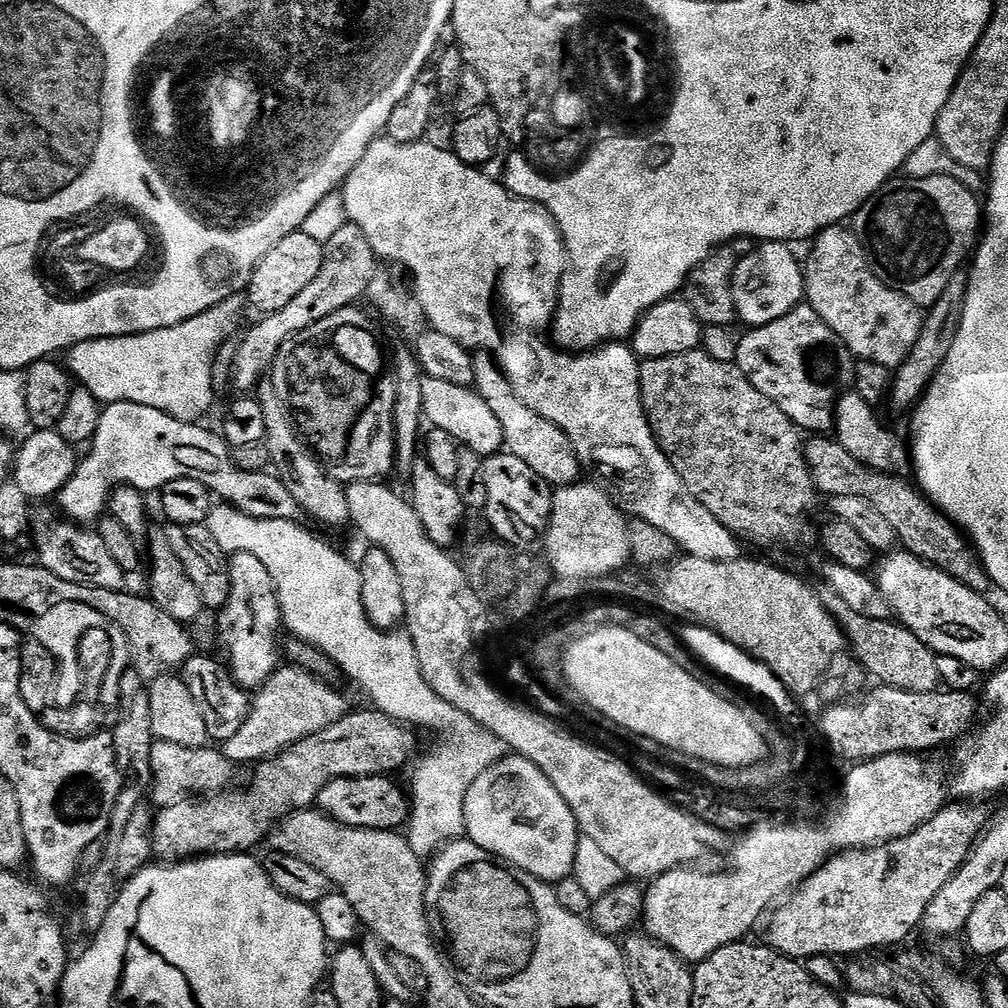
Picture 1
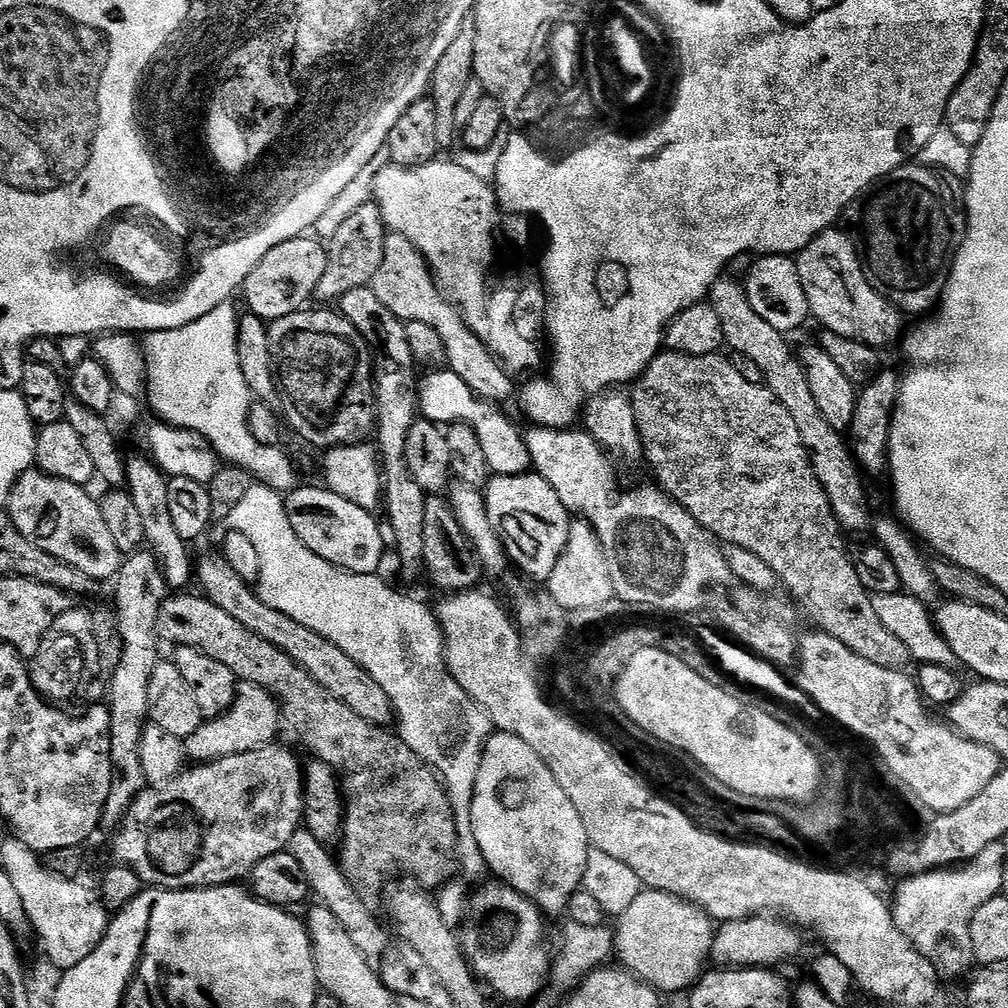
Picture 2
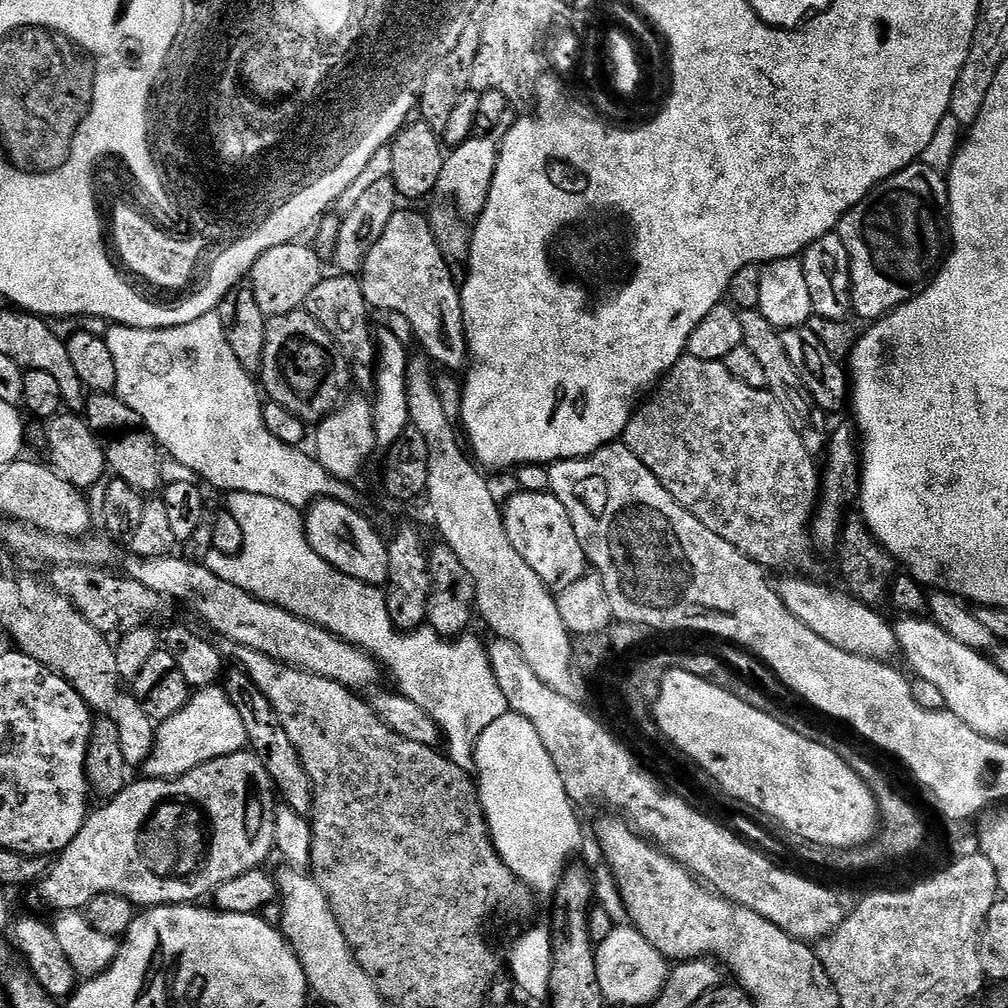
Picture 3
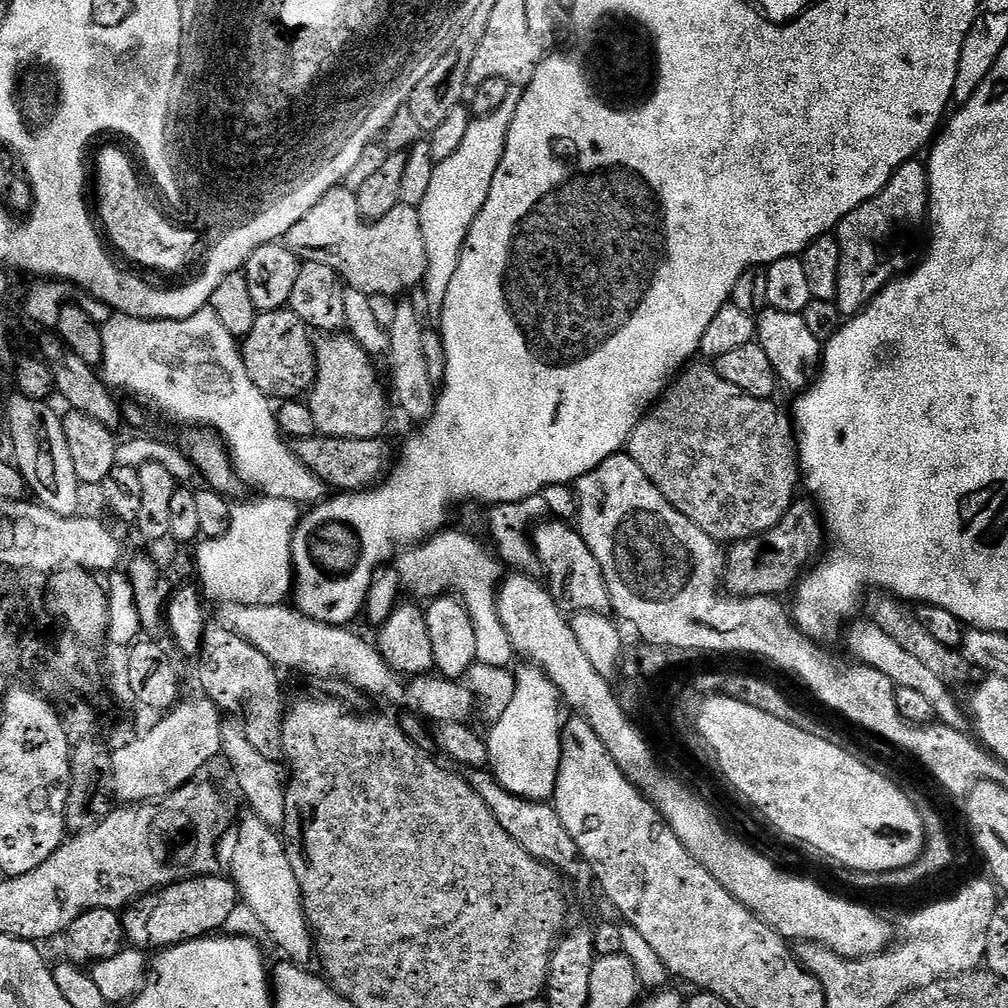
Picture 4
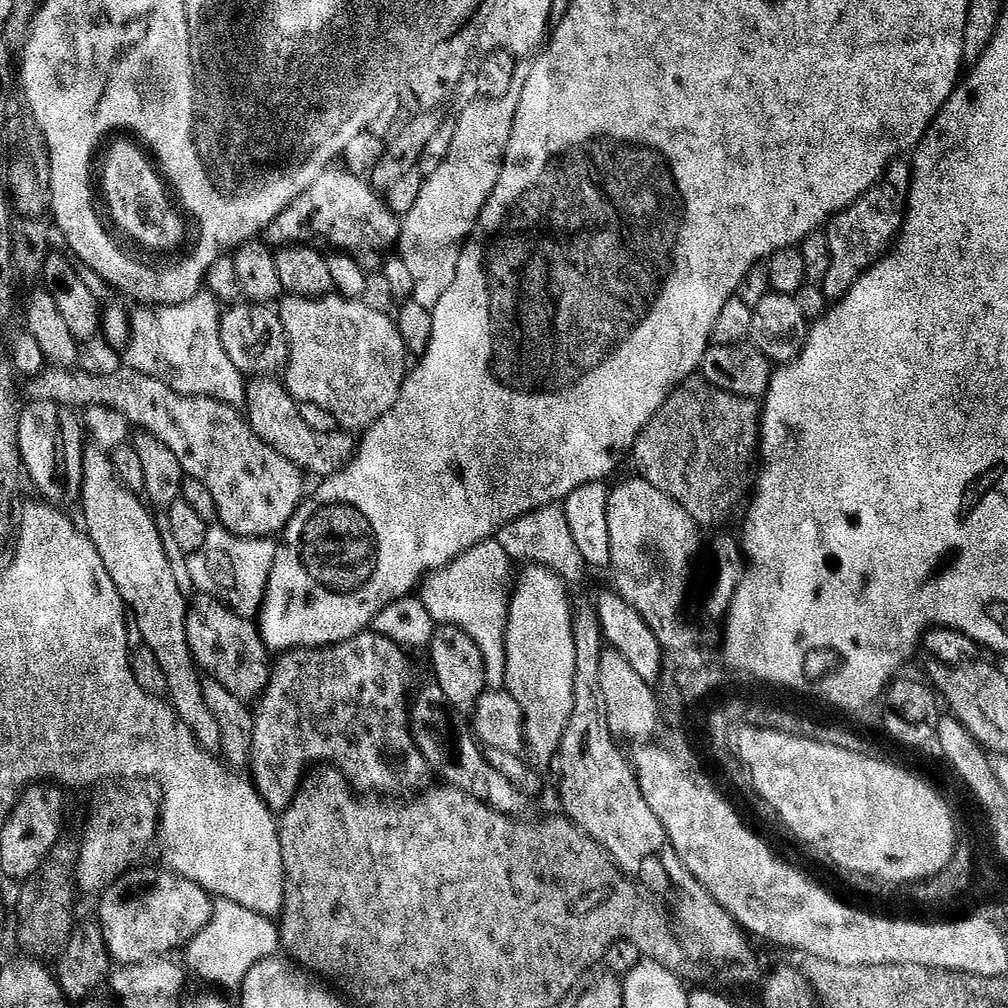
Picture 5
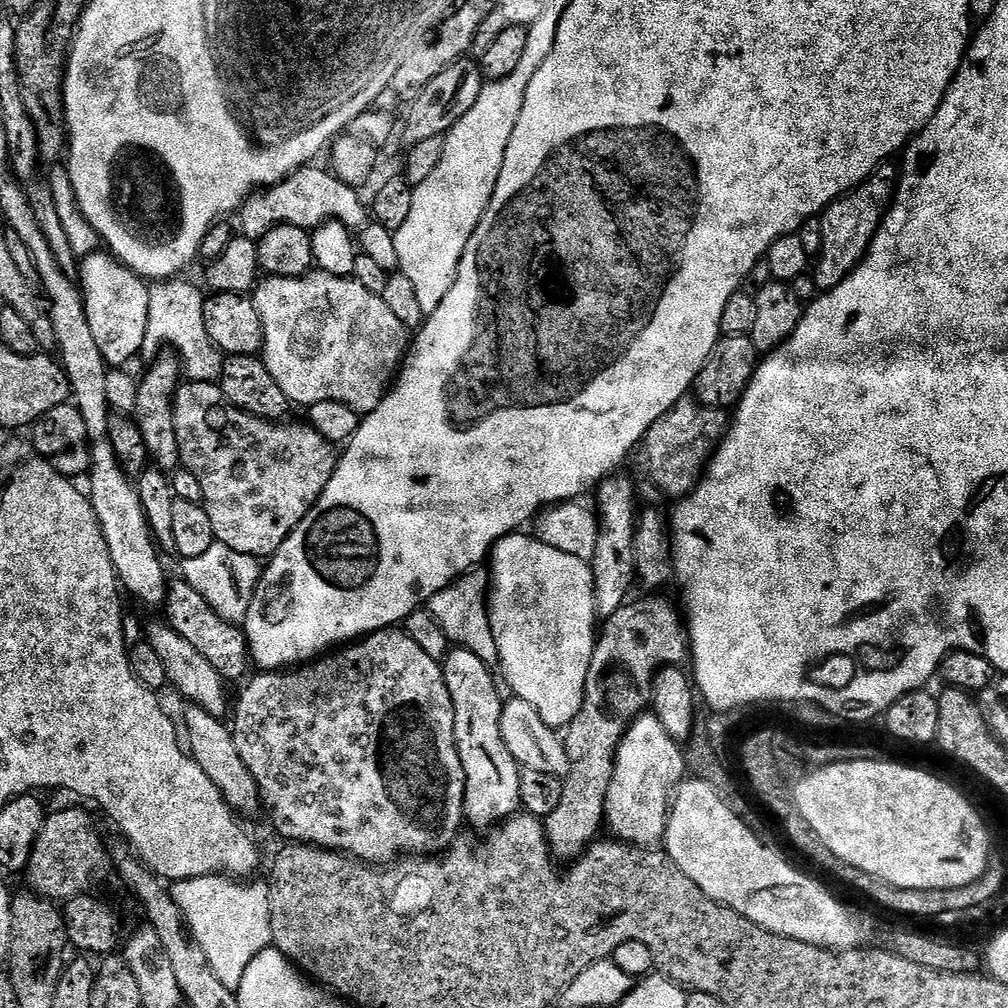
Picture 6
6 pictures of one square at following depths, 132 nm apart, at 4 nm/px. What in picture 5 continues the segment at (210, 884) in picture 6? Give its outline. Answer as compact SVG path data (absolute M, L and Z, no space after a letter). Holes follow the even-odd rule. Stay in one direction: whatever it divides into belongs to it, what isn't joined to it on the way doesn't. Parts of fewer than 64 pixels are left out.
M217 899L212 905L212 921L206 930L186 945L187 967L192 967L208 984L239 989L254 965L273 959L280 951L280 930L269 917L254 914L254 910L238 906L238 902Z

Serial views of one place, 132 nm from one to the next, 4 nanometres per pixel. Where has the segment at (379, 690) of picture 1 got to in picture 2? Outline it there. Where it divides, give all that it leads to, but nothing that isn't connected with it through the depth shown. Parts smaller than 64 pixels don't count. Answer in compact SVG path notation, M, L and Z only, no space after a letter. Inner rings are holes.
M259 482L253 483L242 502L238 502L234 512L226 521L227 527L234 532L246 534L250 542L254 542L258 550L258 558L262 558L262 570L258 581L259 598L273 610L282 610L286 618L294 618L294 622L302 622L314 634L322 634L342 654L350 654L382 690L392 703L395 719L400 720L398 735L418 758L423 760L429 768L444 782L444 788L450 798L450 806L456 823L456 855L458 864L464 869L447 883L441 885L437 891L436 901L442 922L456 930L464 920L464 909L469 903L471 888L483 885L489 877L488 863L478 846L478 838L474 838L472 829L472 803L474 802L474 786L478 782L478 770L482 766L484 747L493 734L492 719L454 682L448 669L448 660L444 656L444 631L440 628L440 621L431 607L427 608L420 600L412 596L403 596L391 588L389 581L383 575L354 574L318 558L314 550L310 550L294 534L294 526L290 526L290 518L284 509L285 497L272 488Z

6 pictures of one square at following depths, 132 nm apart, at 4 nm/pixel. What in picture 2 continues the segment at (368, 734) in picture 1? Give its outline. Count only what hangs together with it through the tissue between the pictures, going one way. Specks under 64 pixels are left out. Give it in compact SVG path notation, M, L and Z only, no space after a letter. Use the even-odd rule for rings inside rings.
M280 742L268 744L265 748L250 750L246 754L234 754L230 758L213 760L203 766L192 766L180 773L173 780L163 786L148 786L137 796L130 806L130 810L124 815L124 820L119 828L115 829L116 841L112 844L112 852L116 855L117 865L134 870L138 878L144 880L145 885L153 888L217 888L223 884L235 884L243 881L270 854L278 854L287 849L294 834L301 831L304 818L304 768L302 760L295 756L288 748L283 748Z

